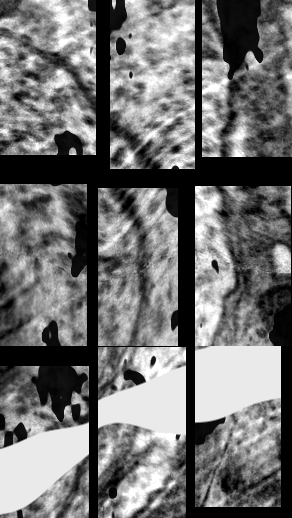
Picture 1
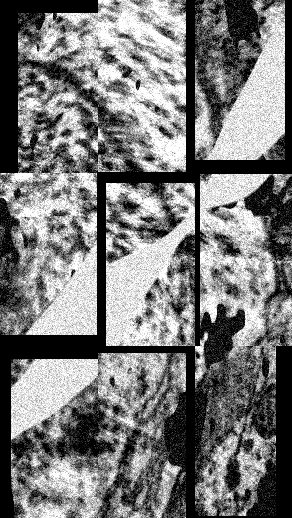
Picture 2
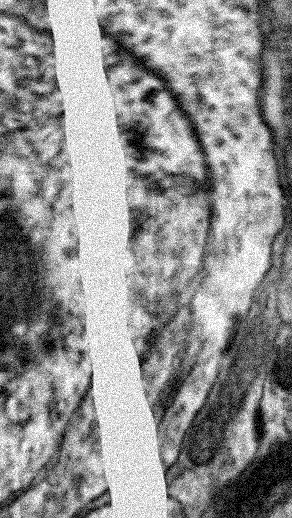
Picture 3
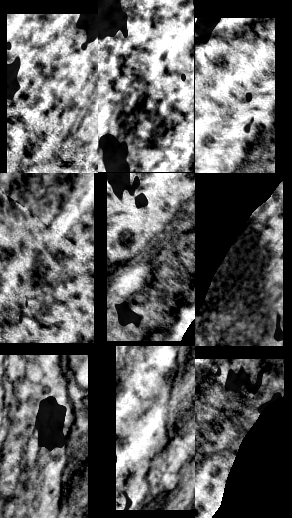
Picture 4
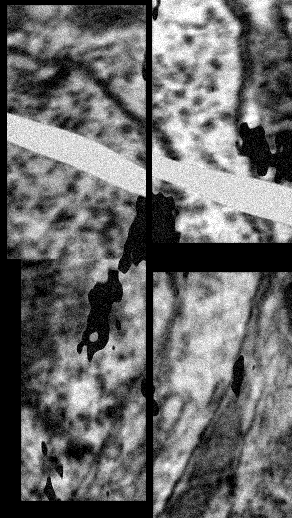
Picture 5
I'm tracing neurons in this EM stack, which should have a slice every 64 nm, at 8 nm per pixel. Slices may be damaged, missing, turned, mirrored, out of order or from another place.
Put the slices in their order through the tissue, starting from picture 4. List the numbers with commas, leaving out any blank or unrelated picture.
4, 2, 3, 1, 5

